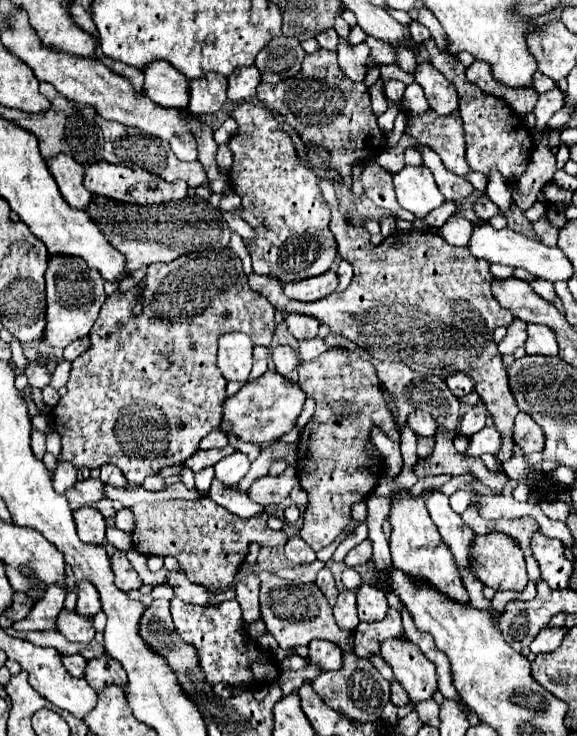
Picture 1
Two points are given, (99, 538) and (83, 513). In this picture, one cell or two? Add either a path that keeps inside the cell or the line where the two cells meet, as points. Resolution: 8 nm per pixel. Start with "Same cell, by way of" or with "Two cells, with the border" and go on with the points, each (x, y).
Same cell, by way of (99, 537)

